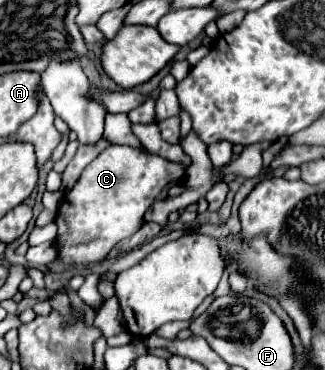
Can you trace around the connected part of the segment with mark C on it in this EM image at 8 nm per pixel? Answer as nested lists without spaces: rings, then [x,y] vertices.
[[[110,145],[104,149],[82,173],[78,183],[72,191],[64,195],[64,201],[58,211],[58,255],[66,263],[98,263],[102,261],[108,251],[120,241],[130,237],[140,229],[140,223],[144,219],[144,213],[150,209],[150,205],[158,199],[162,199],[164,191],[172,185],[172,181],[178,177],[178,183],[186,175],[186,165],[178,161],[168,161],[156,153],[150,153],[146,149],[136,149],[128,145]]]

